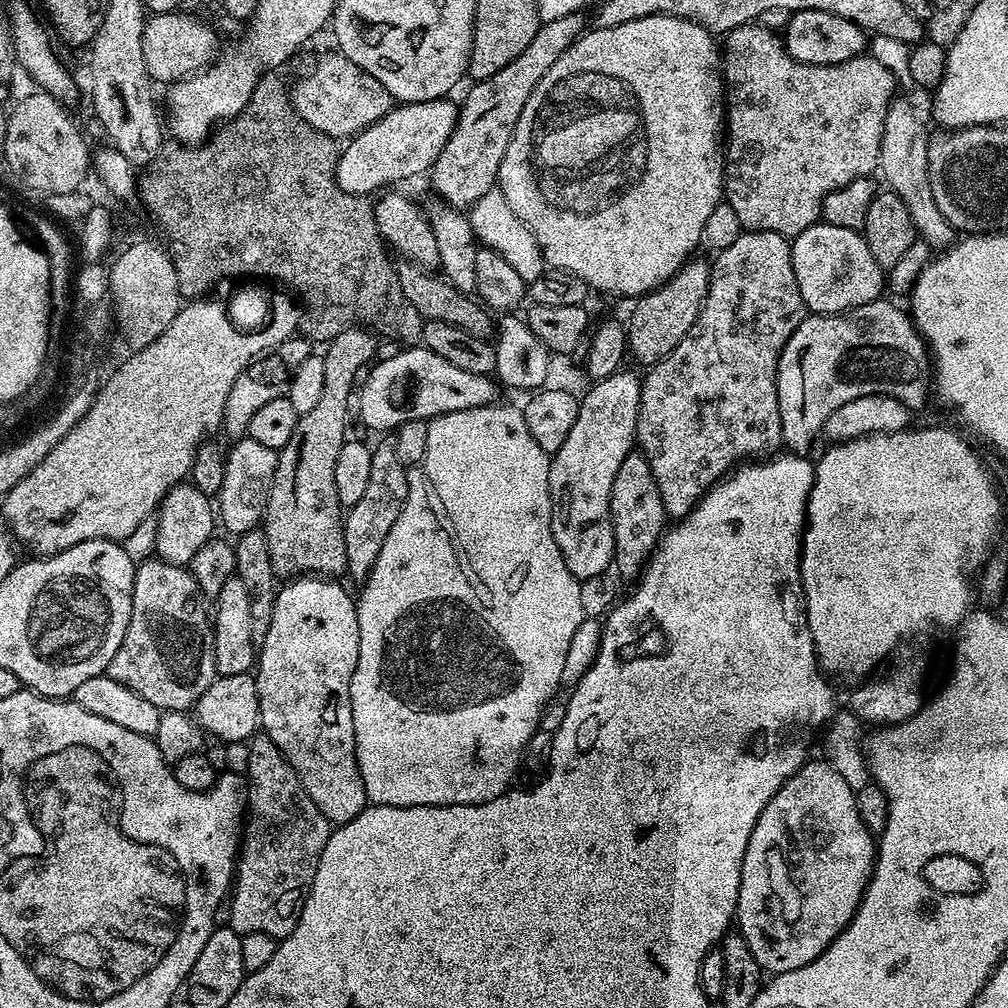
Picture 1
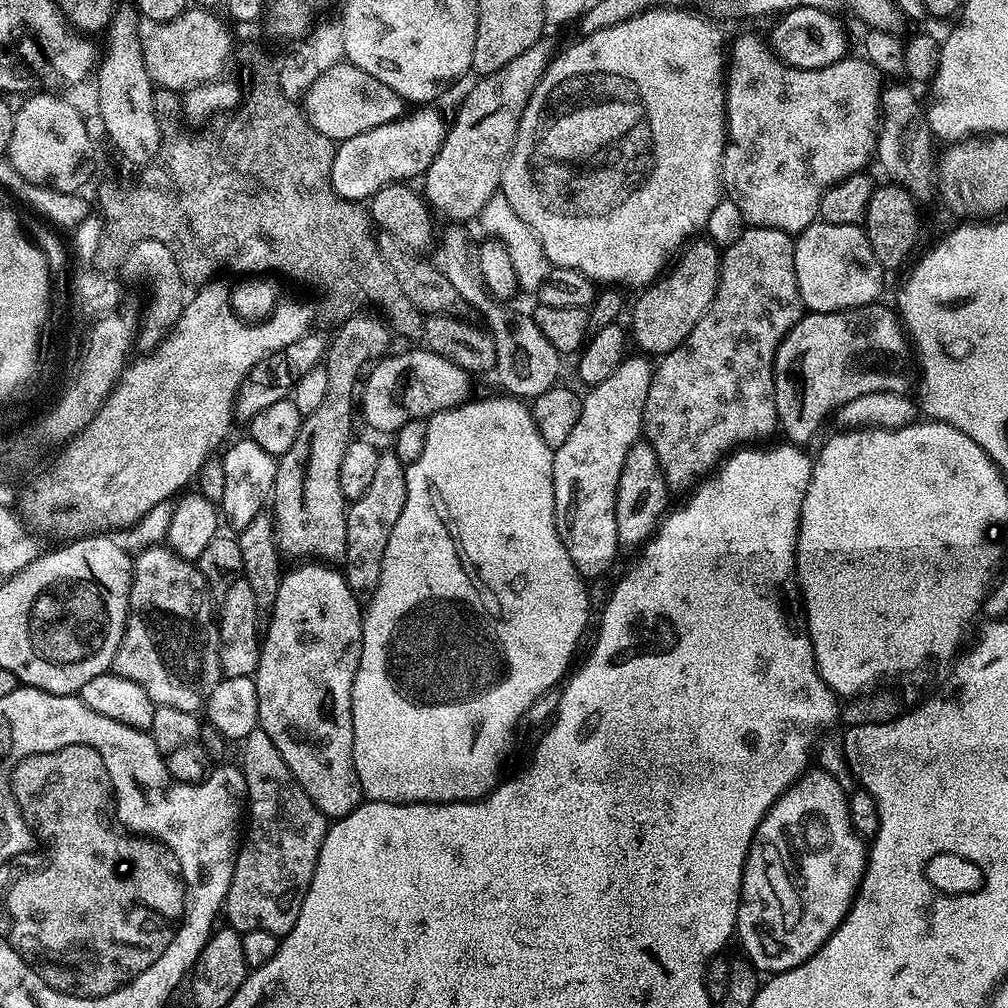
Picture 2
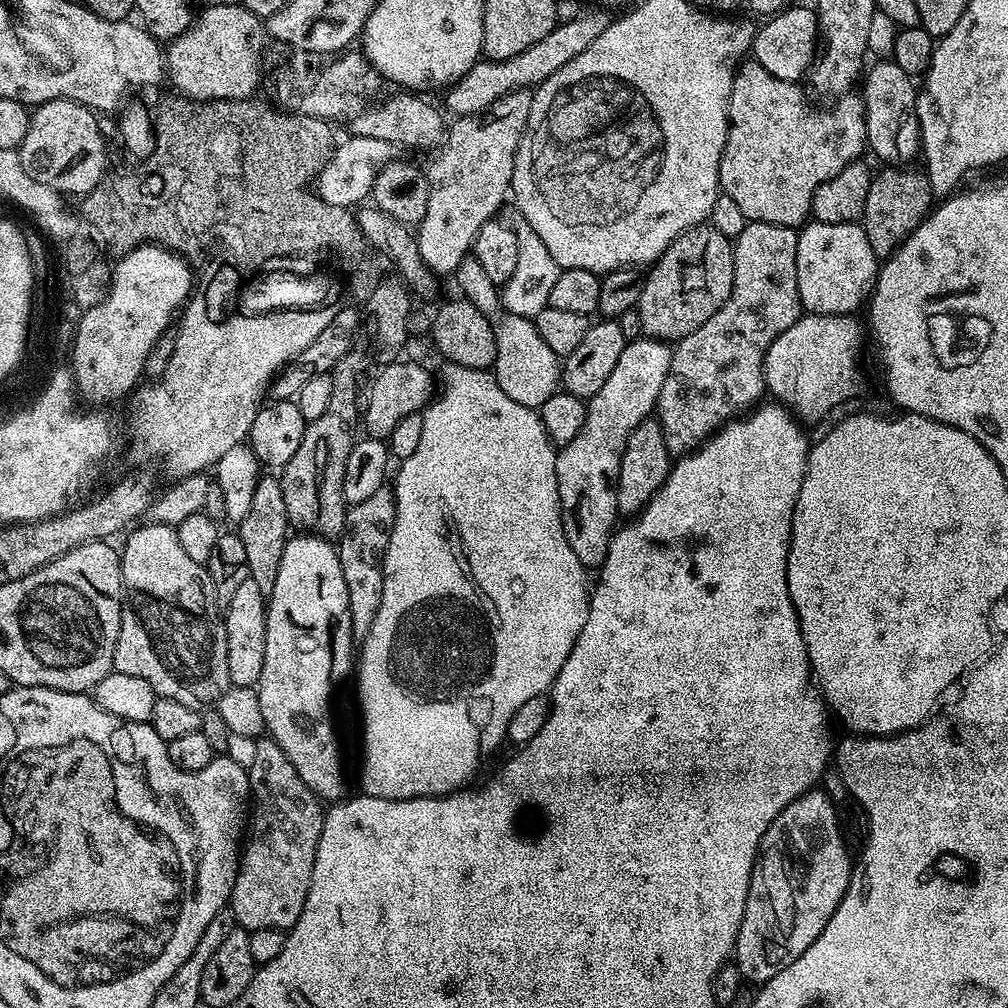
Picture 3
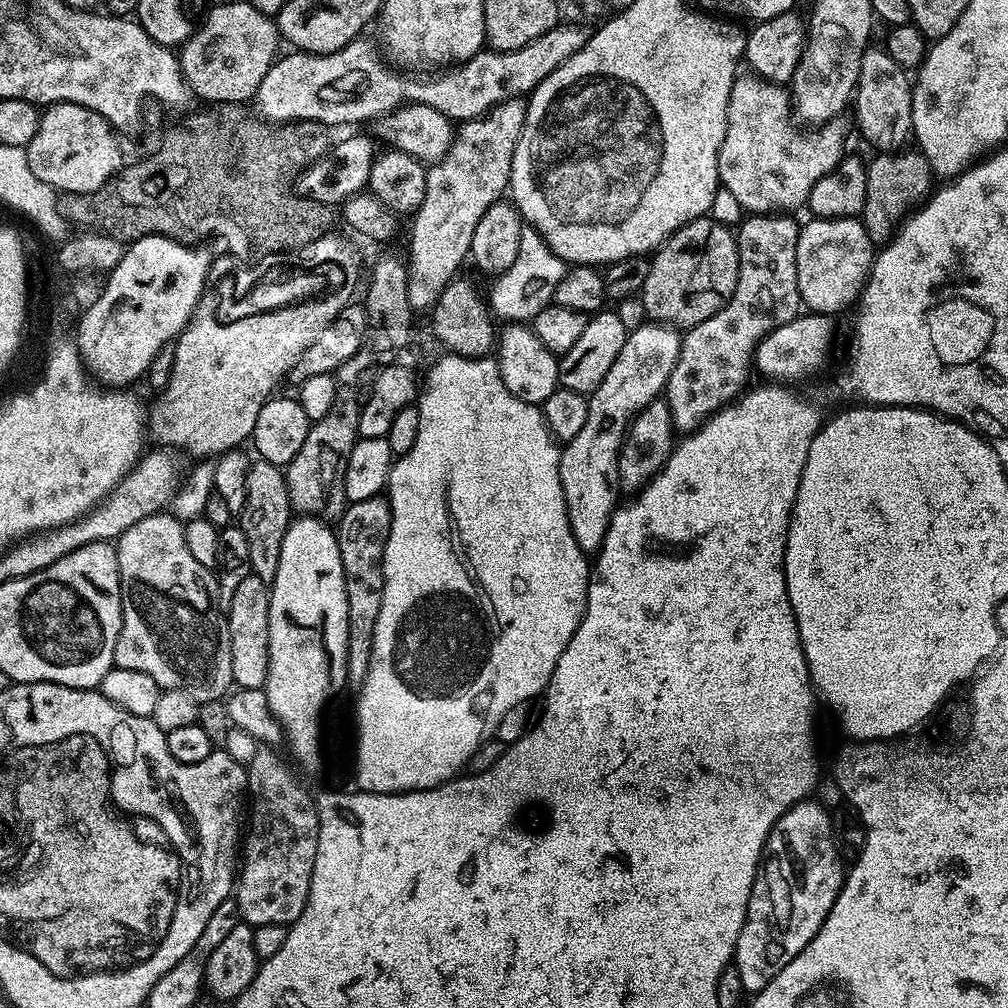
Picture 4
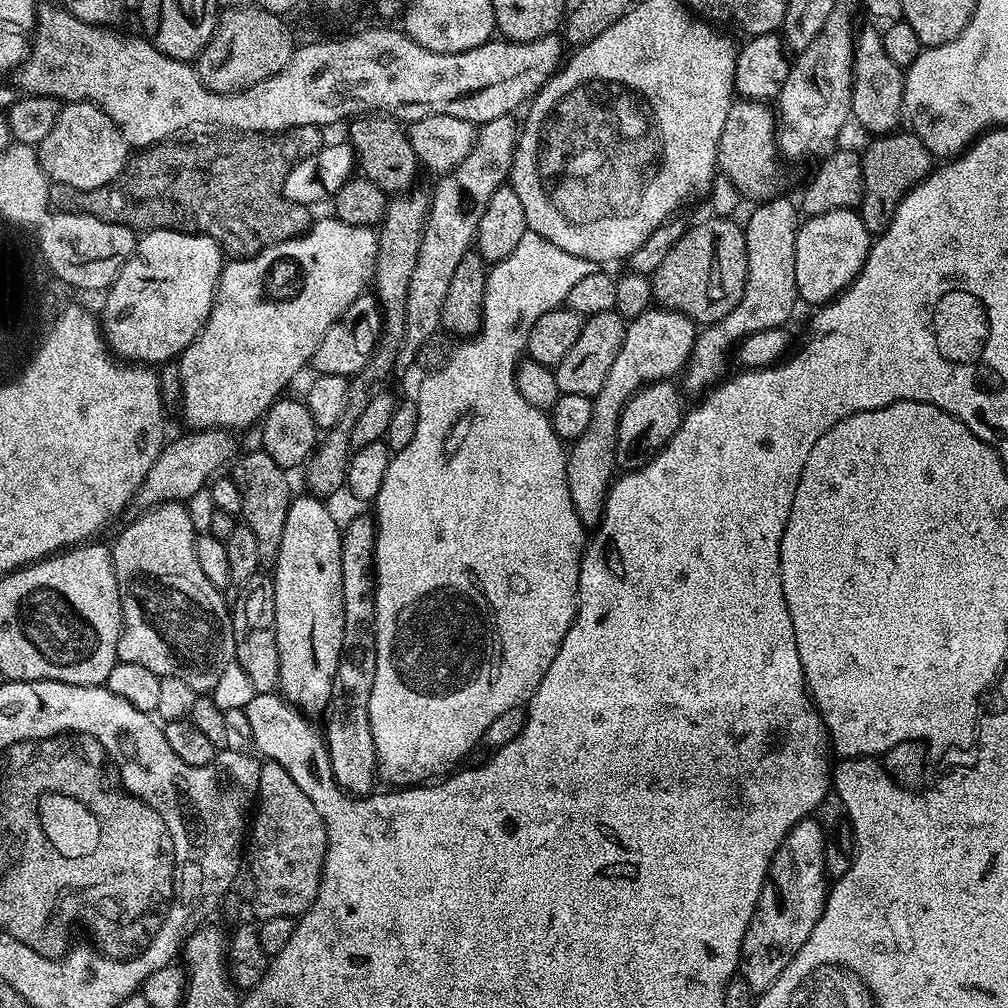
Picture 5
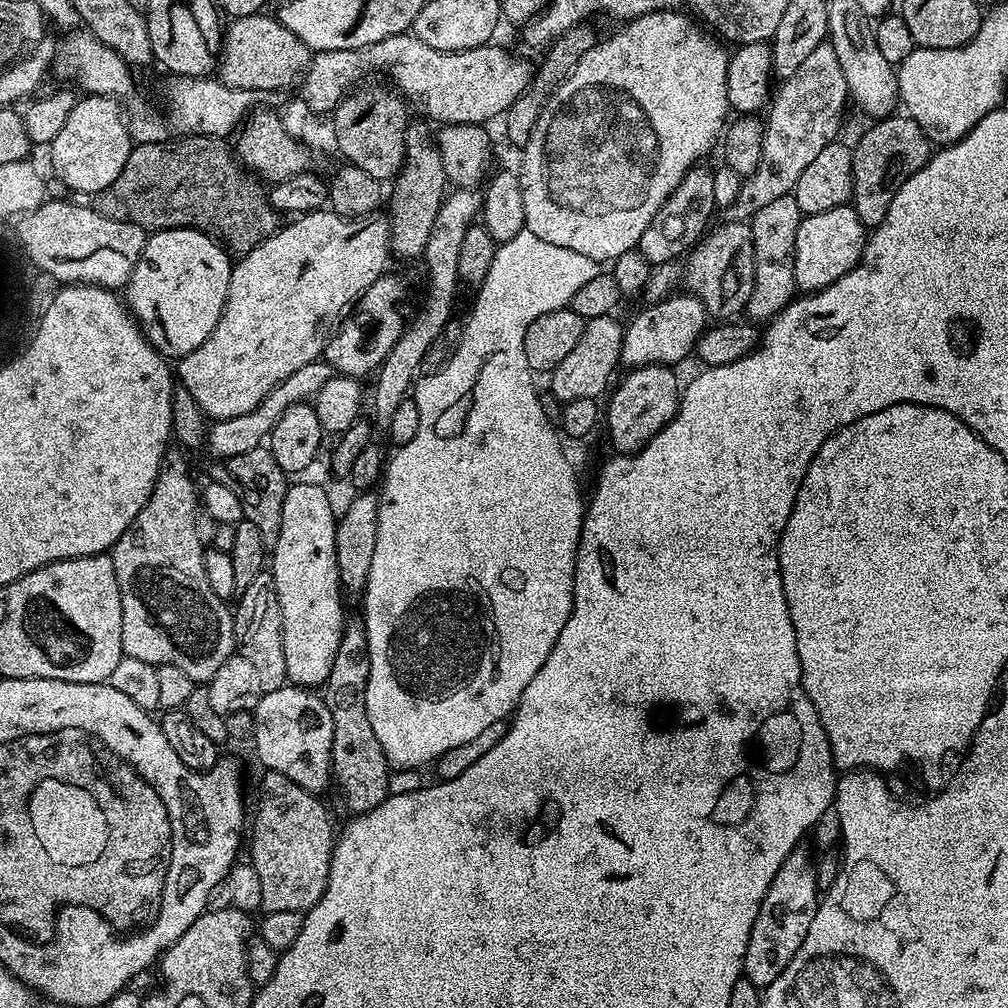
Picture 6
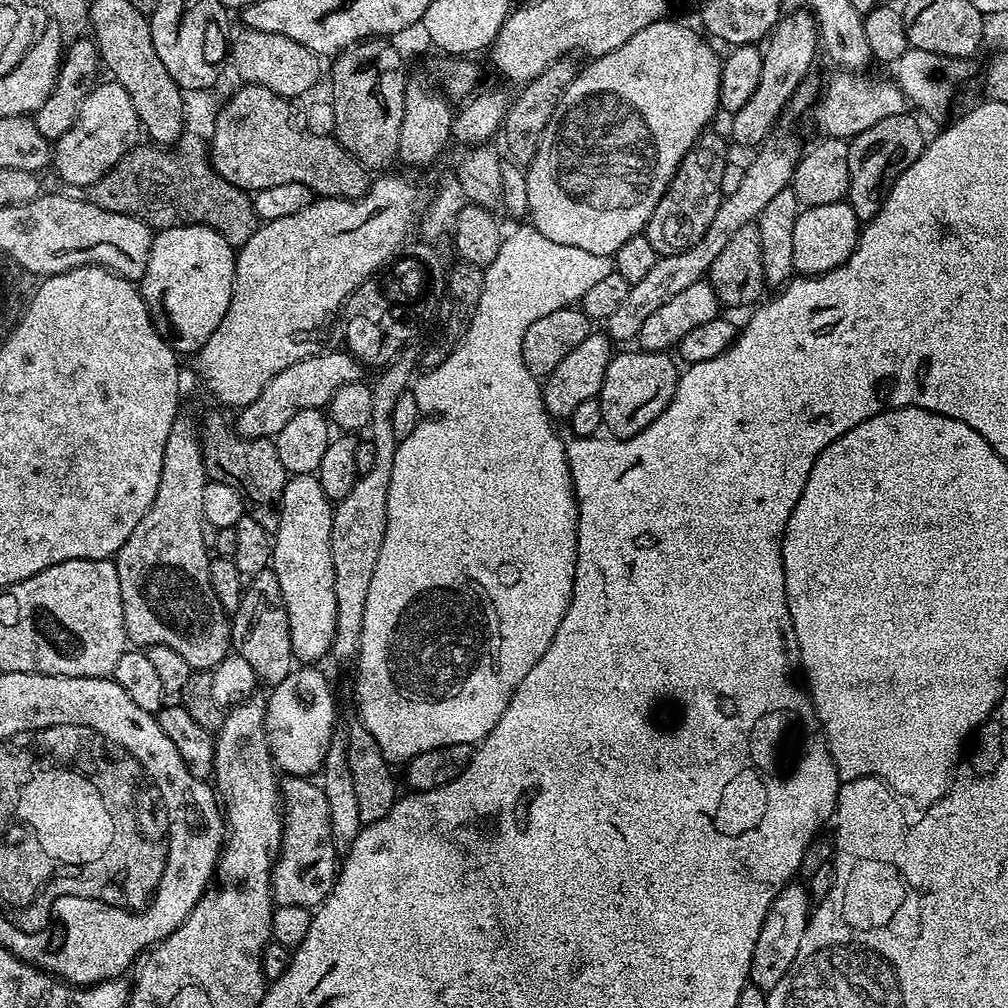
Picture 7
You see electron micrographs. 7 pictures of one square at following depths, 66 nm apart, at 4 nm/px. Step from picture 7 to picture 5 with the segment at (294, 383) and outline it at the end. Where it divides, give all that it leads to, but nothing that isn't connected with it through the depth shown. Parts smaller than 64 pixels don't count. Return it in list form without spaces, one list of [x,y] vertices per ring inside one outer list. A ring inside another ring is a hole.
[[[203,428],[201,430],[189,431],[187,434],[189,436],[180,436],[177,440],[169,439],[164,447],[160,449],[154,466],[150,466],[150,470],[146,474],[142,486],[135,494],[135,507],[138,506],[140,510],[147,510],[149,508],[155,508],[158,504],[186,502],[213,479],[216,473],[212,472],[218,471],[224,463],[227,465],[229,462],[237,459],[238,451],[236,452],[236,440],[232,437],[235,435],[233,435],[231,431],[222,428]]]

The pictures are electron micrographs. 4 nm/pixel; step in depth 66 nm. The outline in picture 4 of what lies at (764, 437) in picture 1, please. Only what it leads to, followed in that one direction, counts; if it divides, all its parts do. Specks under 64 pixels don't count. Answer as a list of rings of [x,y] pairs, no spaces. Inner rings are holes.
[[[752,214],[739,225],[735,233],[738,286],[718,314],[683,333],[678,362],[668,379],[666,401],[677,429],[694,430],[717,409],[731,403],[749,383],[748,371],[753,371],[756,347],[762,338],[801,315],[796,261],[801,225],[792,216]]]

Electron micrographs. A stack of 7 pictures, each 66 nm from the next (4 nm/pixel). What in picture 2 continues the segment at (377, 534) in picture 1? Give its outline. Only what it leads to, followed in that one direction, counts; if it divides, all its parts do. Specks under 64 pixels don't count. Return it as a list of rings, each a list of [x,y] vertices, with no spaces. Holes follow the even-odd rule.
[[[381,451],[378,467],[374,470],[374,479],[366,486],[366,494],[351,501],[346,518],[346,554],[342,561],[344,580],[350,590],[357,594],[370,594],[378,586],[382,574],[382,558],[386,554],[386,542],[390,542],[390,530],[406,506],[405,465],[400,463],[396,453]]]

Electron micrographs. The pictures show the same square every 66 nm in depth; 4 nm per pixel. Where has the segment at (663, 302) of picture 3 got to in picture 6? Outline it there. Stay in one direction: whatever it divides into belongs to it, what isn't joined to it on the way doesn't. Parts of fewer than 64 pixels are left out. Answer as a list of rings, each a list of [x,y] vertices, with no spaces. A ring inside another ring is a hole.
[[[724,222],[721,228],[713,227],[700,243],[687,253],[687,291],[699,298],[709,315],[724,322],[745,311],[754,290],[754,238],[748,222]]]

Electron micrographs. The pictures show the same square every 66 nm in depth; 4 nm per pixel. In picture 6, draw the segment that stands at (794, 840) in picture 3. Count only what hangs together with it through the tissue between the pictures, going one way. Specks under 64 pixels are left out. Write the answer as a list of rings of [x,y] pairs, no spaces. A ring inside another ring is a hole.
[[[797,846],[786,862],[782,862],[778,874],[774,874],[774,882],[770,882],[770,890],[766,890],[766,898],[762,898],[758,918],[754,918],[754,926],[750,930],[750,942],[746,946],[743,979],[754,982],[754,986],[761,990],[772,985],[774,978],[790,966],[794,954],[798,954],[798,946],[802,946],[806,930],[810,930],[810,922],[814,922],[817,903],[813,857],[808,857],[804,846]]]

